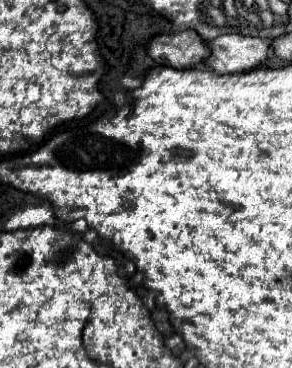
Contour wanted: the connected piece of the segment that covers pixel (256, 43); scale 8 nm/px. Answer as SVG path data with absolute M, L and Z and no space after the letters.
M222 34L208 42L210 56L204 66L216 70L218 74L248 72L258 68L270 54L270 46L262 38L242 36L242 34Z

